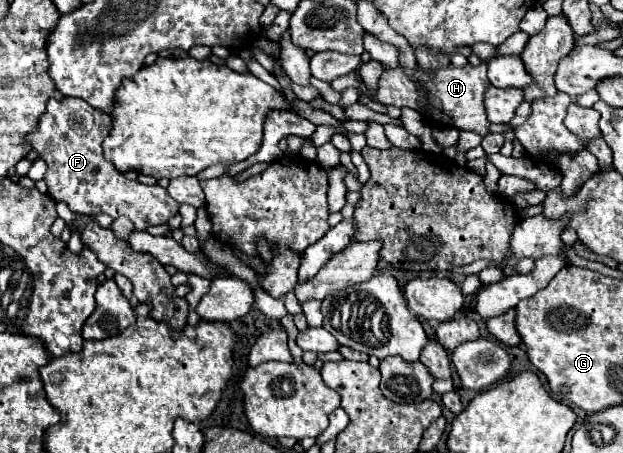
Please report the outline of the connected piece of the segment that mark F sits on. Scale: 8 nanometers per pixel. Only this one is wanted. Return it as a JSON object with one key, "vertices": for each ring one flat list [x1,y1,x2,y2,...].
{"vertices":[[63,98,47,104,47,112,41,116,39,128,29,136,27,144,47,162,45,182,49,194,57,202,65,202,75,214,109,214,111,218,127,216,137,230,167,224,167,220,179,212,179,204,165,192,165,188,143,186,137,180,129,180,109,160,105,160,101,144,109,136,111,126,111,116,89,108,85,100]]}

